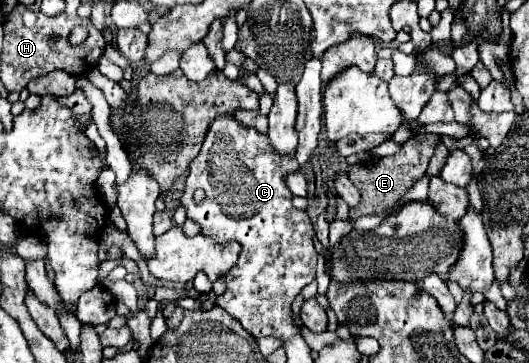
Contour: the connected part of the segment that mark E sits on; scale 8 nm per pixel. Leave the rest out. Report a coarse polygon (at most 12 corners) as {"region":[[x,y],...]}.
{"region":[[441,135],[349,167],[361,203],[349,217],[393,215],[425,175]]}

